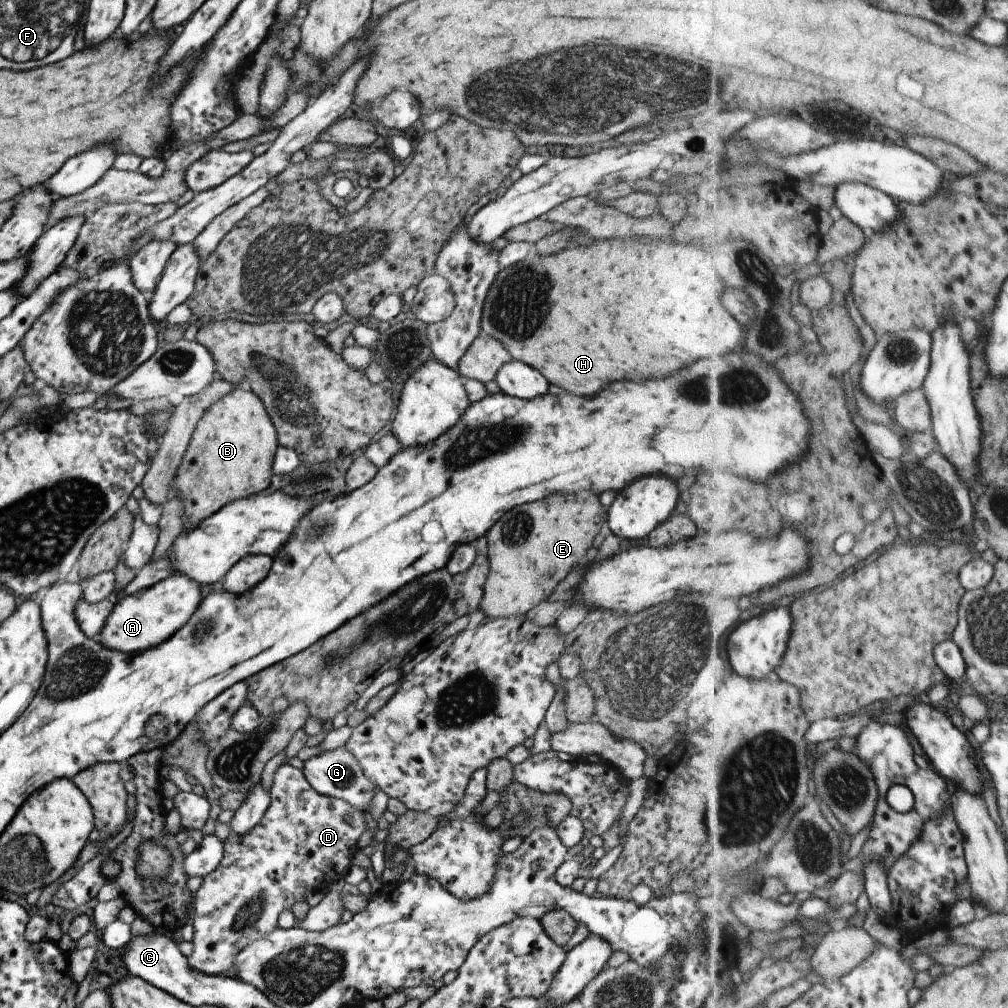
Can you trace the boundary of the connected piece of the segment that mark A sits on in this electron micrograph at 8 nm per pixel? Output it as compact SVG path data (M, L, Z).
M174 573L150 588L115 597L115 605L110 616L106 618L106 624L102 626L97 641L108 650L120 650L128 654L144 652L176 634L192 618L202 599L198 582L190 576Z

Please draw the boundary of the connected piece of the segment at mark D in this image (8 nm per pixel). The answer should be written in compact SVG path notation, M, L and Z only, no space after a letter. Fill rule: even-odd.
M288 762L275 771L270 795L270 806L258 826L246 834L229 834L223 843L220 866L204 877L204 882L193 894L193 917L190 922L194 930L191 940L193 949L188 956L188 964L202 974L231 973L238 952L276 930L282 912L292 910L297 902L305 901L308 890L314 887L329 888L343 878L351 867L353 855L359 851L360 836L368 829L368 818L362 810L342 799L318 794L306 780L303 771ZM346 816L350 817L351 822L346 820Z

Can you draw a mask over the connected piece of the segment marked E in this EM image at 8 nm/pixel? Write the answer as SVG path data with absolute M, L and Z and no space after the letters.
M576 492L576 494L552 494L538 502L518 506L506 512L485 534L488 540L488 560L490 570L484 585L484 598L480 602L482 612L487 618L499 619L526 615L528 610L554 592L556 585L563 580L586 557L592 548L592 542L607 521L608 509L600 504L594 492Z

